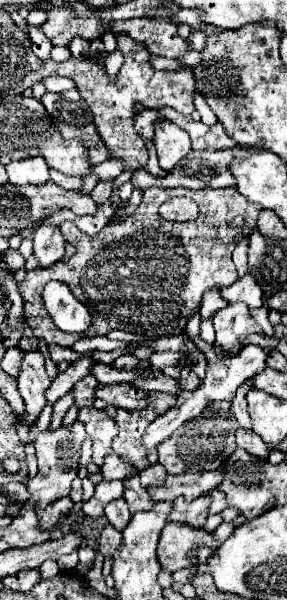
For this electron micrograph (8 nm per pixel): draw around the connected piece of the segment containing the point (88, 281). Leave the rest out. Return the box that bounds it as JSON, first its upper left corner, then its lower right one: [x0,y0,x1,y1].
[19,187,261,347]

